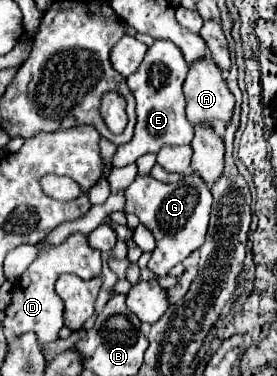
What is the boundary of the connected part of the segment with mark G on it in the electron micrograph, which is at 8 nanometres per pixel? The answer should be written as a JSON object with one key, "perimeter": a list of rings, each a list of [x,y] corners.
{"perimeter":[[[138,174],[134,184],[124,190],[124,198],[124,212],[136,214],[140,218],[140,224],[144,224],[156,238],[156,248],[148,262],[150,272],[154,272],[156,276],[166,276],[176,264],[180,264],[186,256],[190,256],[204,244],[210,220],[212,194],[196,174],[184,176],[180,182],[174,184],[164,184],[152,176]]]}

